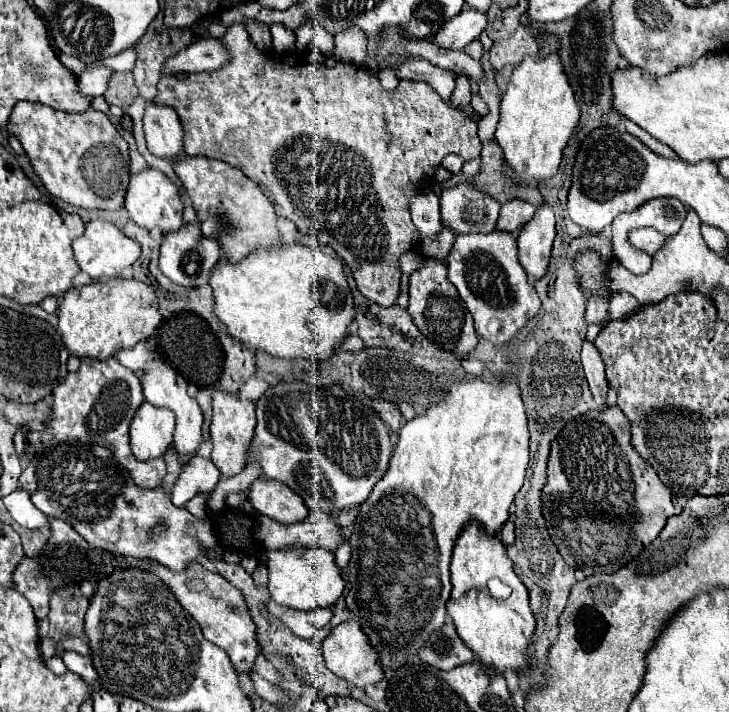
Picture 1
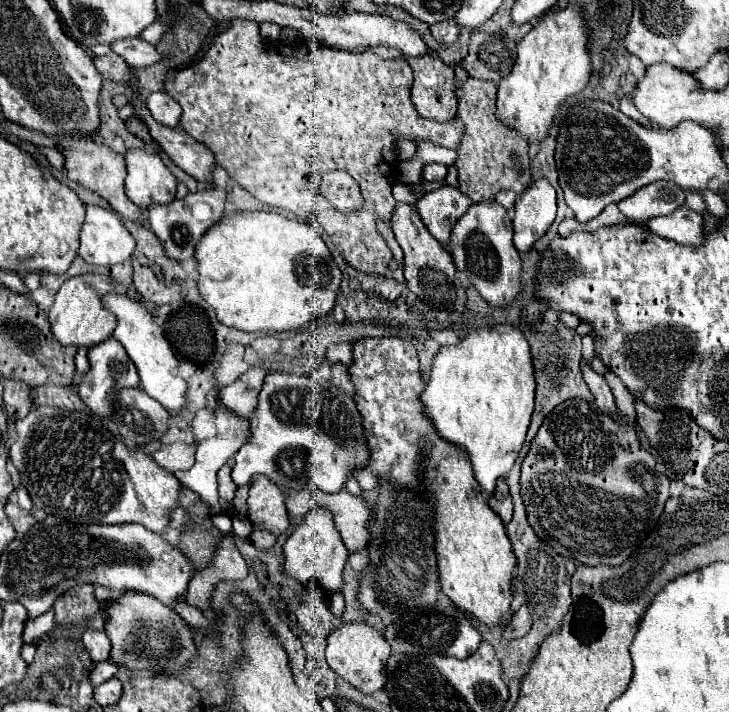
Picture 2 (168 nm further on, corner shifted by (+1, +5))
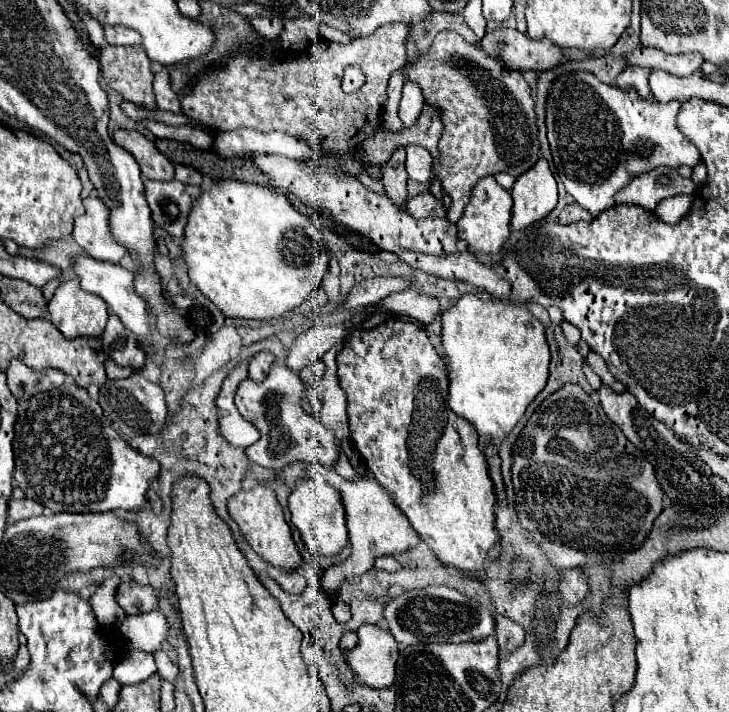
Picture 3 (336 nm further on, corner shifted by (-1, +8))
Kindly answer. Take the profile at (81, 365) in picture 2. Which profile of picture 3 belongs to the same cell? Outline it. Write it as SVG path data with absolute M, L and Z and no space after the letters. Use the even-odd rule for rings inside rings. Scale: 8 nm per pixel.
M112 360L105 362L106 375L109 380L123 379L131 376L135 370L133 368L120 368Z

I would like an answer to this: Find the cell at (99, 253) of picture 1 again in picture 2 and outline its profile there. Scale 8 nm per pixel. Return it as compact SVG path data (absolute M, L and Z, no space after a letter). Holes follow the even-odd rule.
M86 205L86 219L80 229L80 249L78 255L90 263L90 265L116 265L130 259L130 253L134 251L134 239L122 225L122 219L104 207L98 205Z

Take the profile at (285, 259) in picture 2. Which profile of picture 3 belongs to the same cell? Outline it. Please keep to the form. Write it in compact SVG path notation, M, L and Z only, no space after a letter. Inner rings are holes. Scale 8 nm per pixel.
M222 180L210 190L202 190L186 224L184 258L190 282L194 282L222 314L246 320L272 320L298 308L322 284L330 262L322 232L306 216L294 210L286 196L238 180Z

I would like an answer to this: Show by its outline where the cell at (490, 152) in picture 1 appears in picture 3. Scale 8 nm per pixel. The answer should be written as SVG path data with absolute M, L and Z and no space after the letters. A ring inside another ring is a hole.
M440 32L434 38L434 44L428 54L422 54L416 66L408 68L408 80L420 84L426 102L436 104L442 108L442 122L444 130L438 142L440 160L434 164L434 176L440 176L442 188L448 192L452 204L448 208L448 220L458 222L474 184L480 178L494 176L498 172L512 174L518 178L526 170L530 170L538 162L540 142L536 138L536 114L534 114L534 100L532 90L518 70L504 70L498 60L492 60L478 44L468 44L456 32Z

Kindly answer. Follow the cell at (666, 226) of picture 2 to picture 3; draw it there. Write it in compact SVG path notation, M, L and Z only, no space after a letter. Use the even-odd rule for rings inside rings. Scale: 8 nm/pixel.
M680 194L680 196L674 196L674 198L666 198L662 200L654 214L658 220L662 222L668 222L668 224L678 224L686 212L690 212L690 206L692 206L692 196L690 194Z

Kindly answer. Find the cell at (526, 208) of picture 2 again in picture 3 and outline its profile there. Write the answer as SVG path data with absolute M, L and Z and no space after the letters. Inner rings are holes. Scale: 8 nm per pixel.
M546 160L536 162L512 188L512 228L526 230L536 220L546 218L558 204L556 180Z

